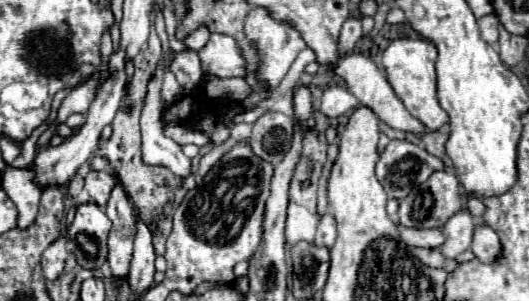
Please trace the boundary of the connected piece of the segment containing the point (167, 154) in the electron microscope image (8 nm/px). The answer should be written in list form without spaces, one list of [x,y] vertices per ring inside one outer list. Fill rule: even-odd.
[[[165,58],[159,62],[157,66],[157,74],[155,78],[149,82],[149,92],[147,92],[147,100],[141,112],[141,134],[143,134],[143,162],[147,162],[149,166],[165,166],[169,168],[173,174],[177,176],[187,176],[191,174],[191,160],[183,154],[181,146],[177,142],[173,142],[171,138],[167,138],[163,134],[163,122],[161,118],[161,108],[163,108],[163,100],[161,100],[161,84],[163,84],[163,64]]]

